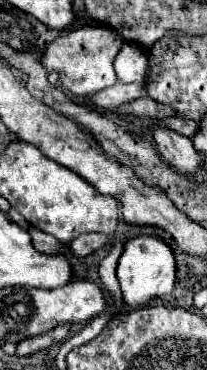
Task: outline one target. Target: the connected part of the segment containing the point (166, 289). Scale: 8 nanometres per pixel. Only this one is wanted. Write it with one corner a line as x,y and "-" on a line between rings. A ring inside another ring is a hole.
137,236
125,244
125,250
117,264
117,280
123,292
123,302
129,308
147,304
153,298
171,294
175,286
175,258
171,248
157,236

